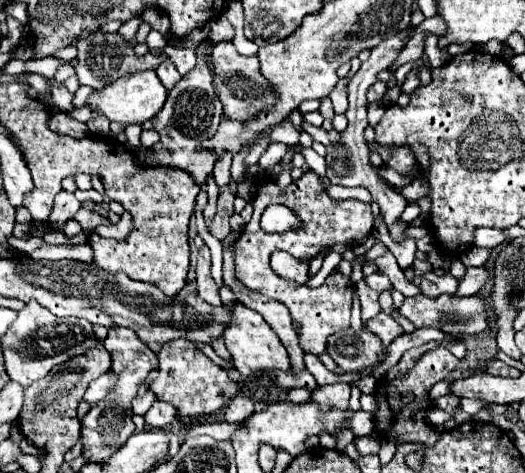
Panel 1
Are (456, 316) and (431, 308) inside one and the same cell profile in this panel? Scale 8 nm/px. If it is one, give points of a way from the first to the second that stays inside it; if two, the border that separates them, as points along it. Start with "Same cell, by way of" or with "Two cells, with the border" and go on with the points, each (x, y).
Same cell, by way of (444, 308)

